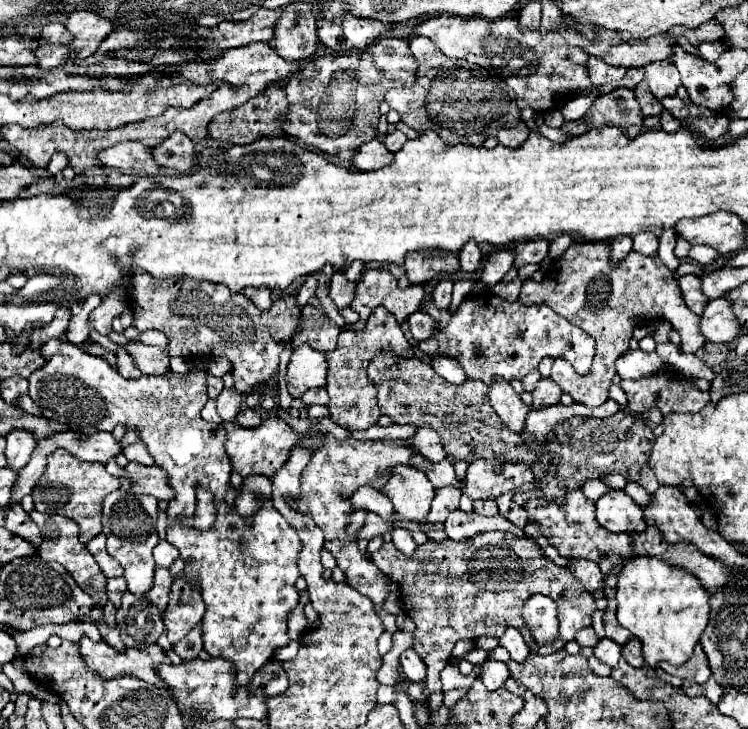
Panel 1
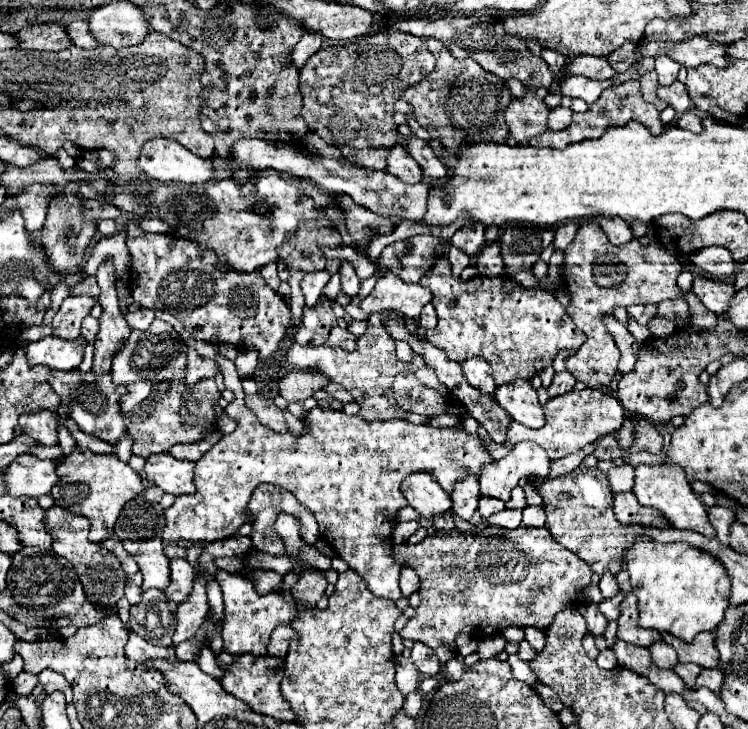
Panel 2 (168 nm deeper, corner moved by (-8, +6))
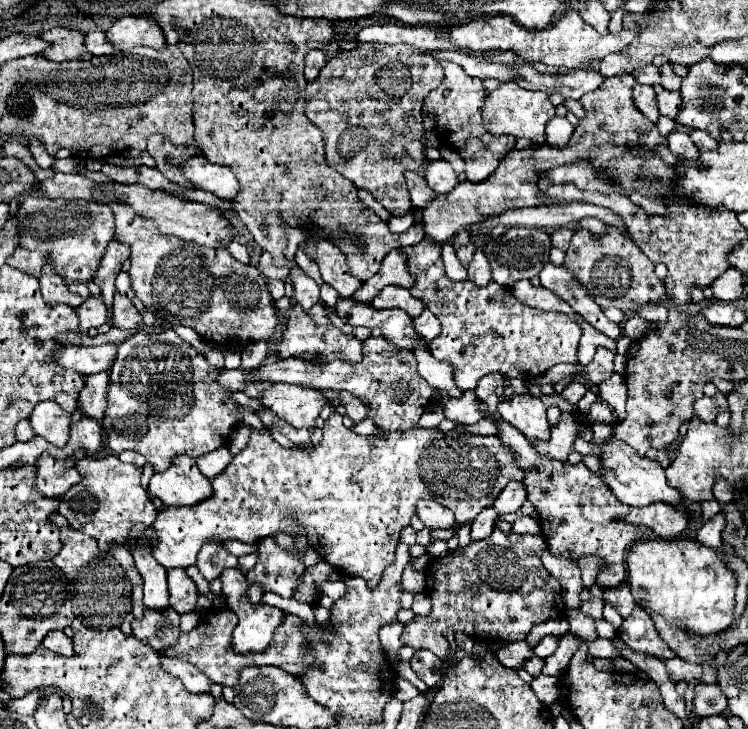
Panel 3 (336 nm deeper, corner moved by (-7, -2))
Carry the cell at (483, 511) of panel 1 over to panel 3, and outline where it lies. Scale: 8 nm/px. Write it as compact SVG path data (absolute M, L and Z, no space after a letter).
M487 506L479 512L479 516L473 520L471 524L471 540L483 540L493 532L495 520L497 520L497 512L493 506Z

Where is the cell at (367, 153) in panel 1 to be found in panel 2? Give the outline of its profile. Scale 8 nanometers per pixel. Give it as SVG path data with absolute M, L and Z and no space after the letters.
M400 144L390 150L388 172L392 172L394 176L400 176L400 180L404 180L406 184L418 184L424 178L416 160L408 156L408 150Z

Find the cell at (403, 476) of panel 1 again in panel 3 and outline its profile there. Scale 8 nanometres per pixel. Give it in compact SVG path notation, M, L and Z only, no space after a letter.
M419 500L417 516L427 528L453 528L455 526L453 512L435 500Z

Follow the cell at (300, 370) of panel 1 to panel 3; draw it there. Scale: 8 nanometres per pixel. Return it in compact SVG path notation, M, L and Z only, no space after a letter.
M273 384L261 396L263 406L295 428L315 428L315 418L327 404L321 390L293 384Z

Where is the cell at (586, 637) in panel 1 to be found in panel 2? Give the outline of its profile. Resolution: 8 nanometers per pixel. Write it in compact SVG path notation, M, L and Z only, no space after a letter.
M584 604L580 606L580 614L584 616L586 624L588 624L588 632L592 636L600 636L608 624L608 620L604 618L604 614L600 612L598 604Z

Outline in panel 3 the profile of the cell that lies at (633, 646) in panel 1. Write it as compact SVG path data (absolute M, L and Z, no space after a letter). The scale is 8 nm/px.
M671 658L671 660L665 660L665 668L667 668L667 676L671 678L671 682L679 682L679 680L695 680L701 676L701 666L697 664L687 664L683 662L681 658Z

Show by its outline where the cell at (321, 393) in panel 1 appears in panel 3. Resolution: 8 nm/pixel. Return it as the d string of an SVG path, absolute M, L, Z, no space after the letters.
M339 392L339 400L341 400L341 404L345 406L345 412L347 412L347 416L353 420L353 422L361 422L363 418L367 418L367 408L363 406L363 402L359 400L359 398L355 398L355 396L351 396L349 392Z

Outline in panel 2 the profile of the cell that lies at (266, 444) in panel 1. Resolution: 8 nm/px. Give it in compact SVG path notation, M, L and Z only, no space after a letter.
M234 394L236 400L228 404L226 414L236 420L238 428L224 436L206 456L196 462L196 494L178 496L176 502L164 510L166 526L162 532L162 544L176 544L180 548L190 548L192 544L210 544L222 538L230 538L242 526L242 522L252 522L248 512L248 500L258 484L270 482L284 490L290 490L306 508L310 508L320 526L320 540L328 542L336 556L340 556L352 570L364 572L364 582L378 597L398 600L402 596L398 588L400 570L406 564L392 560L392 522L394 512L408 506L400 492L400 484L412 472L428 472L434 476L442 488L452 494L454 484L464 480L468 474L480 476L484 464L492 464L494 458L482 448L480 438L464 432L464 428L434 428L416 426L408 420L386 420L386 422L366 422L360 416L348 416L338 410L314 408L306 414L304 424L308 428L302 436L292 436L290 432L278 434L268 426L260 424L254 412L244 404L242 394Z

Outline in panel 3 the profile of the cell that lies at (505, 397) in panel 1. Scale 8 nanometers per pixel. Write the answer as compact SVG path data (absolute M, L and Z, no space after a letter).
M513 394L499 402L499 414L505 422L513 424L527 438L547 440L549 422L545 416L545 404L531 394Z

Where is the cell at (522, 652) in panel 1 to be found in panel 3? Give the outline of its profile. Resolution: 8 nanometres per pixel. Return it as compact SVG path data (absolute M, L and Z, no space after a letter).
M545 636L545 638L541 638L541 640L537 642L537 646L533 648L533 652L535 652L539 658L549 656L551 652L555 652L557 644L559 644L559 638L557 638L557 636Z

